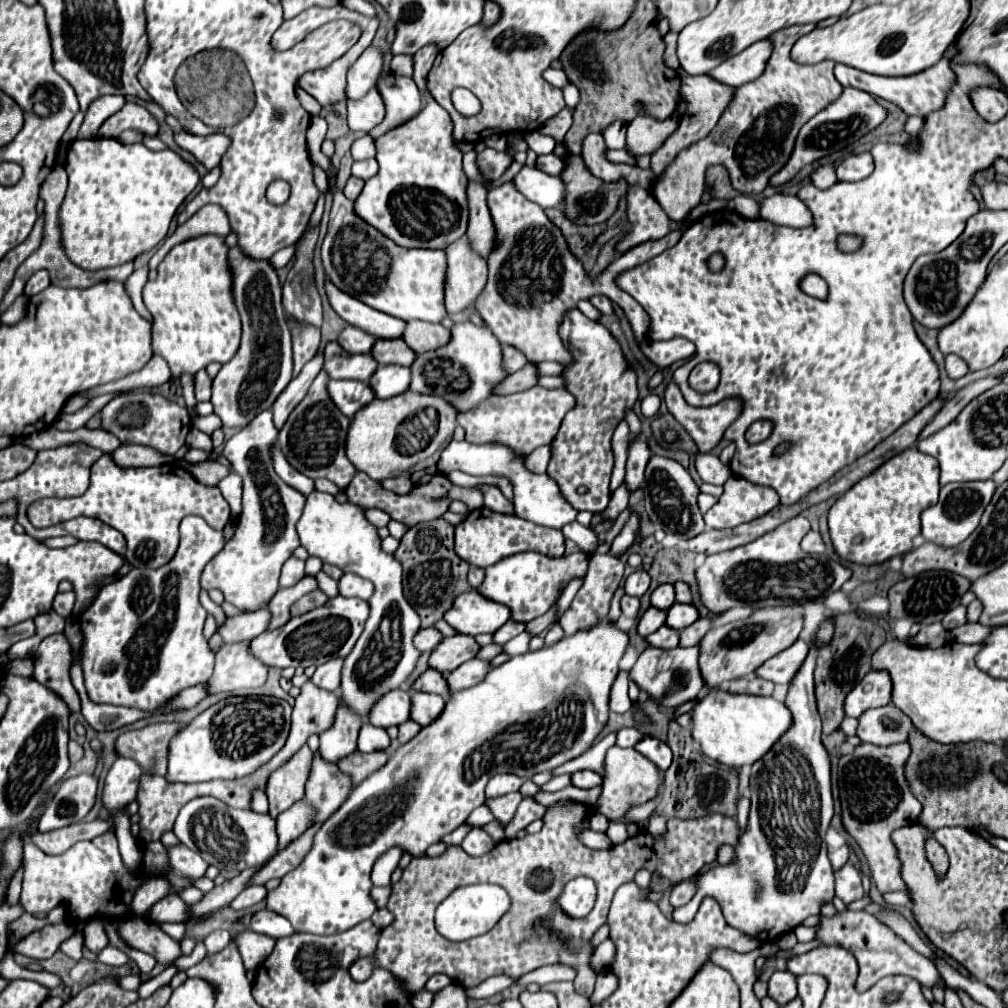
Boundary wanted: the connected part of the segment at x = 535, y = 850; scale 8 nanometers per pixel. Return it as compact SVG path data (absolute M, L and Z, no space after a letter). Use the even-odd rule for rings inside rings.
M559 800L543 814L541 832L525 838L503 840L479 858L469 856L461 846L447 848L435 858L413 858L403 870L401 880L391 884L387 910L395 914L395 922L381 932L377 950L371 958L357 958L350 966L353 980L363 982L375 968L385 968L401 982L401 988L407 994L415 994L423 990L425 982L435 972L443 972L453 978L453 982L459 982L459 986L469 988L497 974L523 976L539 966L563 962L577 968L575 990L583 996L591 996L597 974L589 966L591 946L589 940L583 938L583 932L597 932L597 928L607 922L615 890L621 884L631 882L635 872L641 868L647 868L661 879L668 879L675 886L689 876L695 876L705 864L715 862L719 846L737 844L741 834L737 820L725 814L707 814L689 820L669 818L667 830L661 836L639 832L611 850L591 850L577 838L577 824L589 824L591 814L593 806L589 804ZM577 876L589 876L597 884L597 904L585 920L569 920L553 908L553 896L557 896L557 892ZM475 882L503 886L511 892L513 908L499 920L493 932L467 942L451 942L435 930L435 908L451 890Z

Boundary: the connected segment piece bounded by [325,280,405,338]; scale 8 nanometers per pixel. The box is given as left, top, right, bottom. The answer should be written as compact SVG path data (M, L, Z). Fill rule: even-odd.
M325 280L325 290L331 308L351 326L357 326L365 330L367 334L375 338L401 338L401 332L405 330L405 322L399 318L393 318L389 314L383 314L361 300L341 292L331 280Z

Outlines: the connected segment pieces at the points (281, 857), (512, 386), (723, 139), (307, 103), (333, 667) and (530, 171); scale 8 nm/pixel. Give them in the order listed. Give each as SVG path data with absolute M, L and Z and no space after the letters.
M323 822L313 824L309 828L309 832L305 832L305 836L301 836L297 842L289 844L289 848L285 848L285 852L279 852L273 860L269 860L269 864L257 872L257 876L251 880L251 884L265 884L271 878L283 878L287 872L295 870L301 864L301 860L305 858L305 854L311 850L313 838L321 826L323 826Z
M527 364L525 368L521 368L521 370L509 374L507 378L503 378L503 380L493 388L493 392L503 396L503 394L521 392L521 390L531 388L531 386L535 386L535 384L537 384L537 370L535 370L531 364Z
M817 24L787 26L767 36L767 40L773 44L773 54L765 72L757 80L737 88L717 126L699 142L683 148L665 168L665 172L653 180L651 194L669 216L669 220L681 222L689 210L699 204L705 192L705 172L713 164L723 164L727 168L731 184L737 192L761 192L769 184L769 178L789 160L789 152L793 150L801 124L831 104L831 100L837 100L843 86L833 76L835 62L803 66L793 62L789 56L793 44L815 26Z
M297 86L297 90L295 90L295 96L297 96L297 100L301 102L301 106L311 114L311 116L317 116L319 112L321 112L321 104L317 104L305 90L301 90L299 86Z
M333 658L325 664L321 664L315 674L313 674L313 682L319 686L319 688L325 688L329 692L337 692L339 686L341 686L341 670L343 670L343 660L345 658Z
M523 166L519 174L513 178L515 188L531 202L539 204L541 208L557 208L565 196L565 186L561 178L549 176L537 168Z

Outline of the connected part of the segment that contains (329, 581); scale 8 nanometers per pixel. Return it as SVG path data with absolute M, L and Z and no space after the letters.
M323 570L315 576L315 580L319 582L319 588L321 588L329 598L333 598L333 596L339 594L339 592L337 592L337 580L333 580L331 576L327 576Z

